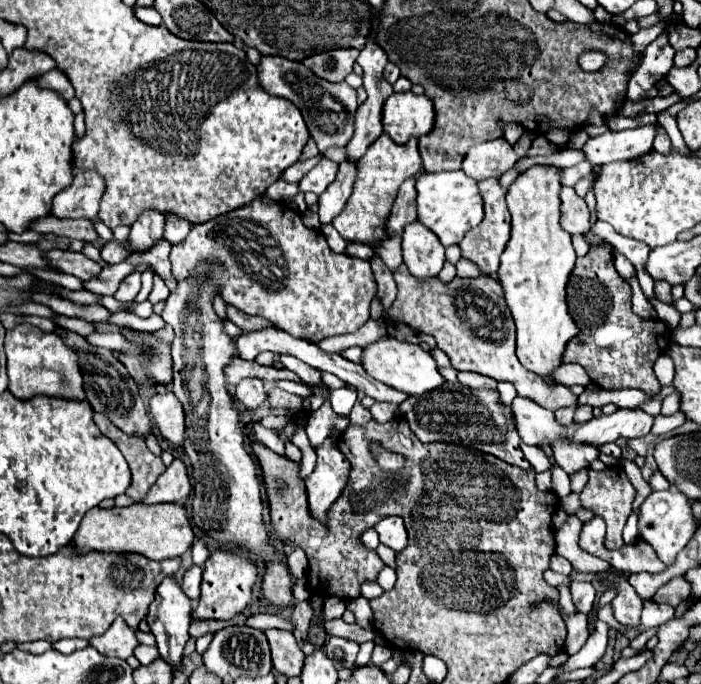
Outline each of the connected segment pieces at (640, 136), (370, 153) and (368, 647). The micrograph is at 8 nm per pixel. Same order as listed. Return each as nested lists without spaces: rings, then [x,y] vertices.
[[[654,122],[634,130],[622,130],[622,132],[608,130],[602,136],[590,138],[590,144],[586,144],[586,148],[582,150],[586,152],[588,162],[592,162],[594,166],[616,160],[634,160],[652,150],[658,128],[660,124]]]
[[[382,134],[374,144],[370,144],[366,154],[358,160],[358,176],[356,176],[356,182],[354,182],[352,196],[348,198],[344,210],[332,220],[332,226],[340,232],[340,236],[346,242],[360,242],[360,244],[366,244],[374,250],[370,264],[372,264],[372,270],[374,270],[374,276],[376,276],[376,282],[378,282],[378,290],[380,290],[376,296],[384,304],[384,320],[388,320],[386,310],[390,308],[396,292],[392,292],[394,290],[394,278],[392,278],[392,272],[382,262],[382,258],[378,254],[378,246],[390,236],[386,222],[390,218],[390,208],[394,204],[394,198],[398,194],[400,184],[406,178],[418,174],[420,170],[422,170],[422,158],[420,158],[420,152],[418,152],[418,140],[416,138],[410,138],[406,144],[400,146],[400,144],[394,144],[394,140],[390,140],[390,136]]]
[[[364,642],[360,646],[360,652],[358,652],[358,660],[356,660],[356,666],[366,666],[370,664],[370,656],[372,656],[372,650],[374,650],[374,642]]]

